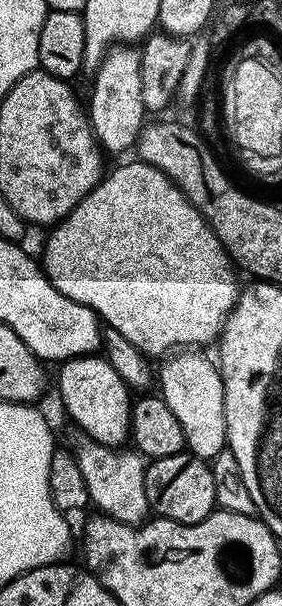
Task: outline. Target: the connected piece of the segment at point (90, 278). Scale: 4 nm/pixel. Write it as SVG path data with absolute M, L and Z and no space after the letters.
M142 160L134 161L110 171L48 233L42 269L63 296L89 307L148 357L212 345L238 298L233 263L208 222L168 177Z

